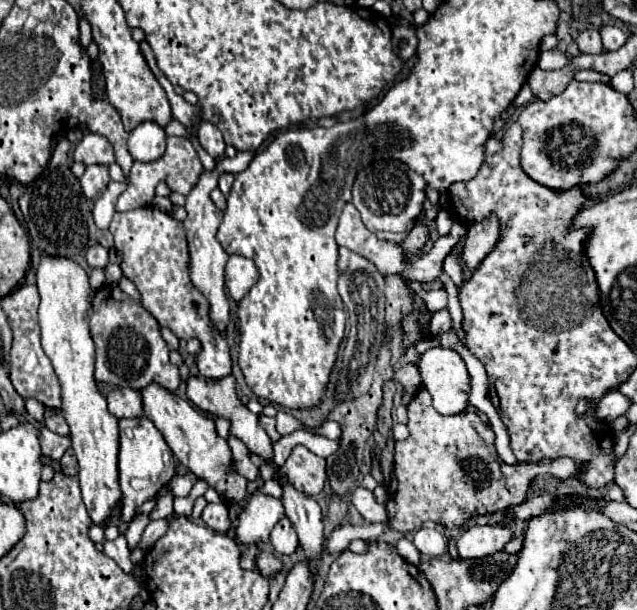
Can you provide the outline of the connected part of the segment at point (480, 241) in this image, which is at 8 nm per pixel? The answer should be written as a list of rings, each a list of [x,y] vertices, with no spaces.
[[[490,214],[482,222],[474,222],[468,228],[468,238],[466,238],[464,252],[462,252],[464,264],[470,270],[474,270],[488,256],[488,252],[492,250],[498,238],[500,238],[500,222],[496,214]]]

